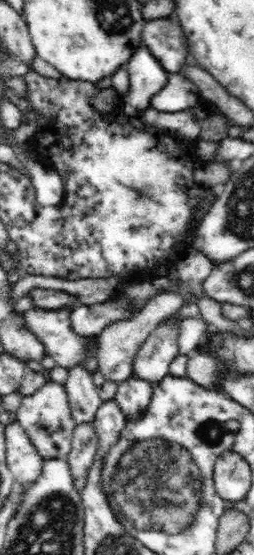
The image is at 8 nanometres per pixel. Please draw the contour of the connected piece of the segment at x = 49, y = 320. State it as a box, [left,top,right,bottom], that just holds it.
[23,308,86,369]

